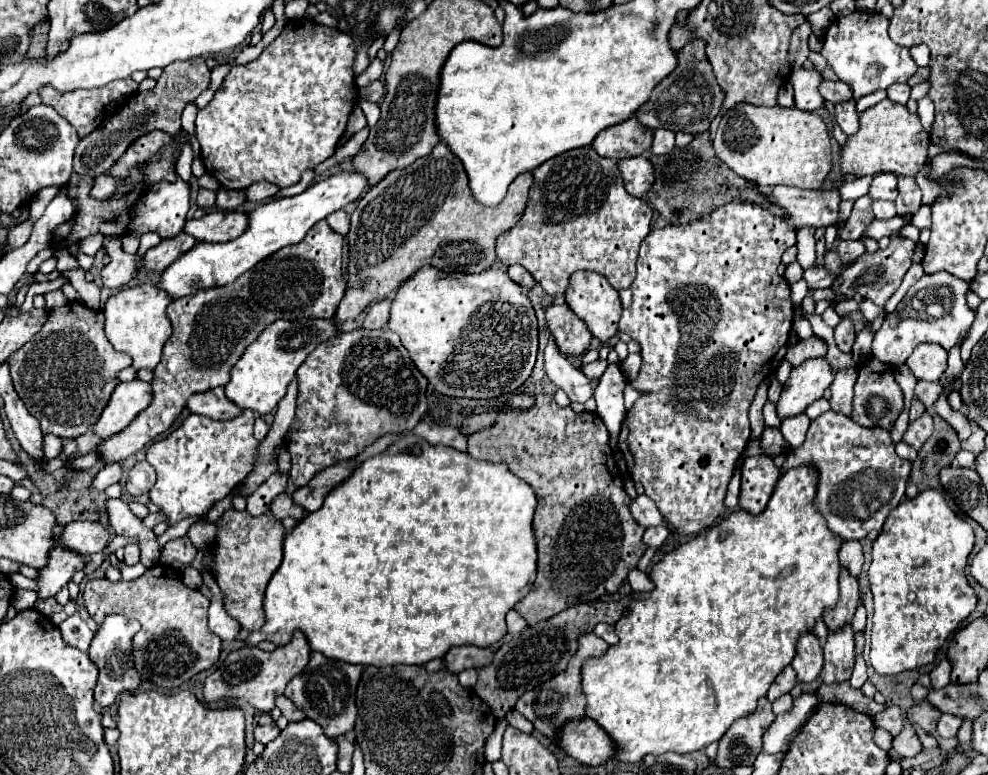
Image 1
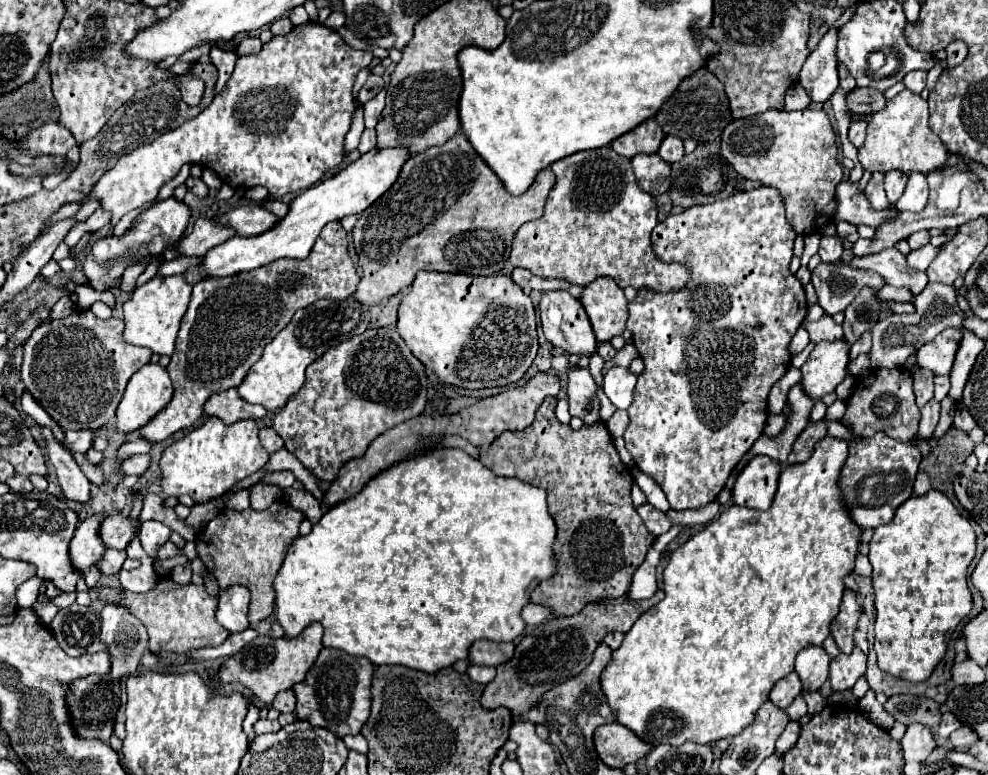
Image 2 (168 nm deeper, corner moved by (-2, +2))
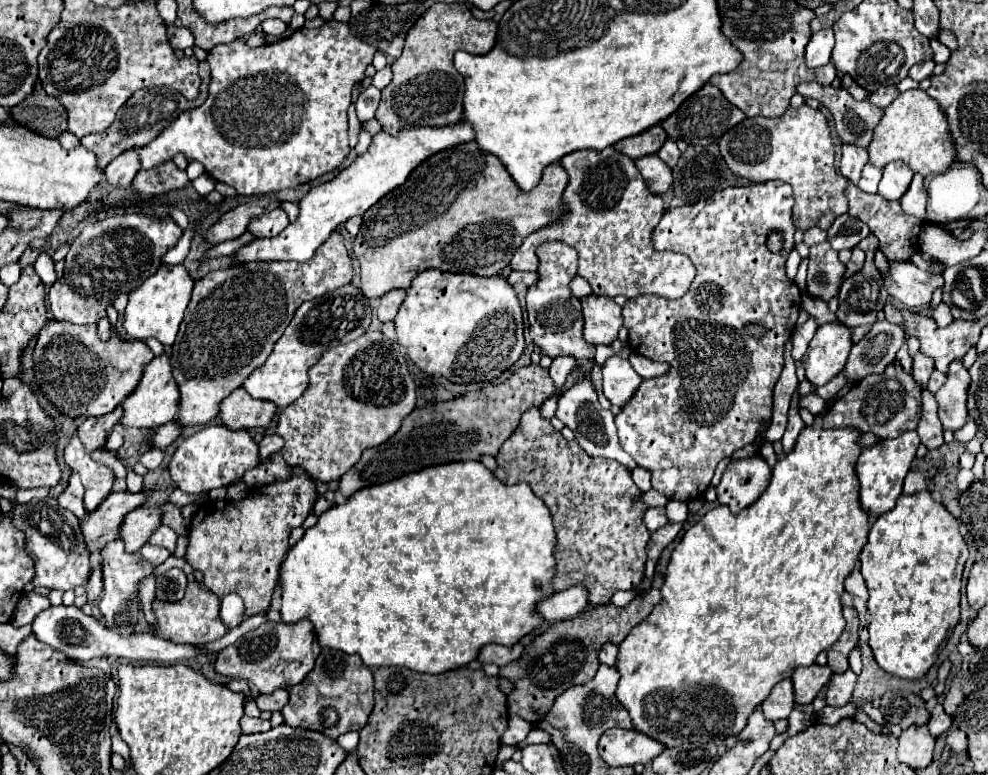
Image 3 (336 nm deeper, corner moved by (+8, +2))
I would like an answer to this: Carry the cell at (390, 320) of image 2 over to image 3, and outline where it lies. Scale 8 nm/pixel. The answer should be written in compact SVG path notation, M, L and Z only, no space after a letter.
M391 290L385 296L381 296L381 306L377 308L377 316L381 322L389 322L397 316L401 304L405 300L405 290Z

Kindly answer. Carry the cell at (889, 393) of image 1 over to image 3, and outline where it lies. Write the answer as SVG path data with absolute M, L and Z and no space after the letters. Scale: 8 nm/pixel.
M891 362L883 374L871 374L855 384L841 400L823 416L823 428L859 428L879 438L897 438L907 430L915 430L921 420L921 388L899 362Z

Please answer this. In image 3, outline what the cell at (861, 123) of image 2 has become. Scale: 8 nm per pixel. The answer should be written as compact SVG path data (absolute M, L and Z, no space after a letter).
M843 144L843 156L841 156L841 166L839 166L839 170L841 170L841 174L847 176L853 184L859 182L861 170L863 170L863 166L865 166L867 162L869 162L867 150L863 150L863 148L859 148L859 146L847 146L847 144Z

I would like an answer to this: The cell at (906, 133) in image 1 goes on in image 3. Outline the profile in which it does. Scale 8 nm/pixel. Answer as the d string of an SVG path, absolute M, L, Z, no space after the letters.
M925 90L901 92L899 98L885 108L883 122L875 128L875 138L867 152L869 162L875 162L875 166L883 168L893 160L903 160L921 176L941 174L957 160L947 116Z

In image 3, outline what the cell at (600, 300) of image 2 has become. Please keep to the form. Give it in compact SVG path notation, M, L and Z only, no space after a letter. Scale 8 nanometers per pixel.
M591 294L581 300L583 302L583 316L585 316L585 328L583 338L589 344L611 344L617 340L619 328L623 326L621 306L615 304L613 298L603 298L597 294Z

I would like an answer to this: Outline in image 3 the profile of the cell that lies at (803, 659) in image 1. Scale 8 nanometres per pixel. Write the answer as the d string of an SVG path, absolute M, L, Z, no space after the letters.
M801 666L799 670L793 672L793 684L795 684L795 702L797 704L811 704L817 694L821 692L821 688L825 688L831 680L833 672L829 670L829 666Z

